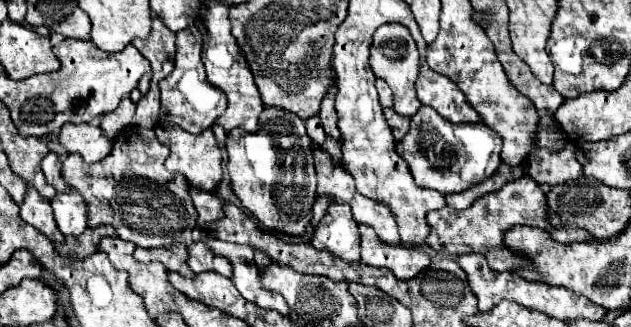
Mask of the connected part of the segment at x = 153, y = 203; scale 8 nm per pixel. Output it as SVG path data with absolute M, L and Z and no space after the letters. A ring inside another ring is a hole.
M131 128L127 134L115 138L113 148L109 152L107 158L103 158L101 162L95 164L87 164L83 162L83 158L79 158L79 154L69 154L63 160L63 180L79 190L79 194L83 194L85 204L87 204L87 224L89 228L95 228L99 224L113 224L117 230L117 236L121 240L129 240L135 242L139 248L159 248L159 246L169 246L171 242L187 242L191 244L191 232L197 228L197 214L195 208L191 206L191 196L183 198L183 190L179 190L179 186L183 186L183 180L169 180L165 178L167 172L163 172L163 162L167 160L167 146L163 146L153 130L145 130L145 128ZM159 190L167 190L167 194L171 194L171 202L167 202L167 206L163 206L163 202L159 202Z

